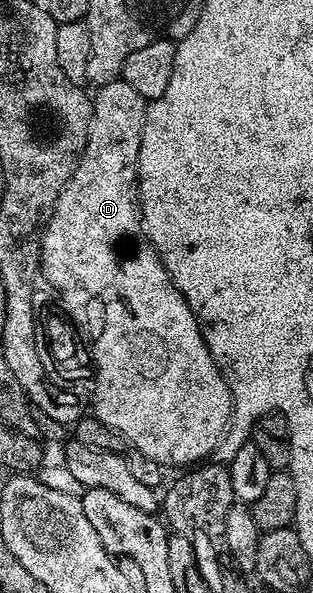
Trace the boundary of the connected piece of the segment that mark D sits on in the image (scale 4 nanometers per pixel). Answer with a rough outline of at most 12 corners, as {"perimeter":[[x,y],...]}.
{"perimeter":[[92,98],[40,272],[95,418],[159,466],[234,399],[138,213],[148,102]]}

